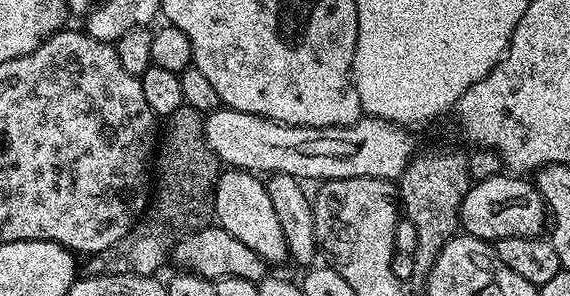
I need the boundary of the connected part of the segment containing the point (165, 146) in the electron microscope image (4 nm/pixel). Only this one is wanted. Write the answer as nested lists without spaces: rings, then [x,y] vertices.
[[[184,105],[176,109],[176,113],[165,116],[164,123],[166,128],[163,131],[161,128],[160,142],[156,147],[156,178],[152,183],[152,194],[146,210],[138,216],[137,223],[131,226],[126,235],[116,241],[116,245],[107,251],[97,251],[85,260],[84,271],[87,276],[154,275],[165,265],[166,259],[168,263],[177,243],[184,241],[184,237],[211,226],[214,219],[214,187],[218,184],[220,164],[206,140],[203,112]]]

